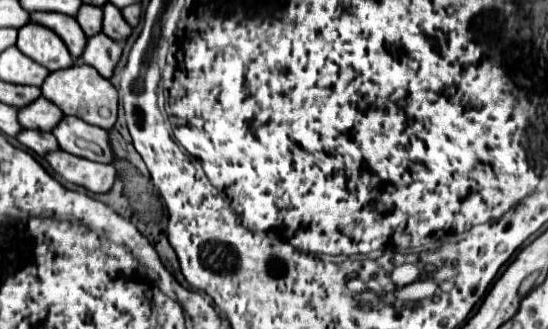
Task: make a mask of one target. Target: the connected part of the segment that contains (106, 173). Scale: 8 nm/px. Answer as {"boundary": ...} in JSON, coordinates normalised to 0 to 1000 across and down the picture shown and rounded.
{"boundary":[[[111,453],[89,459],[82,471],[86,495],[126,556],[148,562],[170,587],[195,587],[210,550],[210,508],[192,495],[173,495],[151,477],[115,465]]]}

